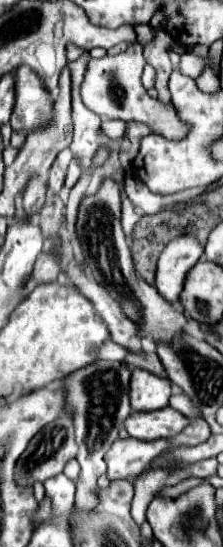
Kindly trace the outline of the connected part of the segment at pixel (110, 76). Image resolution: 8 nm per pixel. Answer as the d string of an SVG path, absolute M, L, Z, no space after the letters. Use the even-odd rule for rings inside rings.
M136 41L126 51L118 55L106 55L102 59L90 59L86 67L86 75L80 87L82 103L104 119L120 119L120 121L140 121L148 123L154 133L164 135L166 139L182 139L186 135L186 127L178 121L174 107L162 105L158 99L152 99L142 85L144 71L142 45Z

